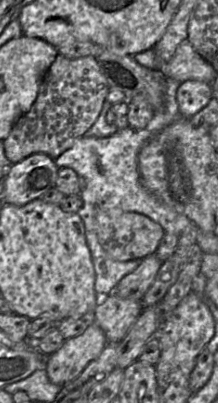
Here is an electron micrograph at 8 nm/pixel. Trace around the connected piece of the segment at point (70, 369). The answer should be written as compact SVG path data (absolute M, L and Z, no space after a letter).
M94 323L82 334L65 339L62 346L44 361L49 380L61 386L74 380L100 355L107 343L105 333Z

